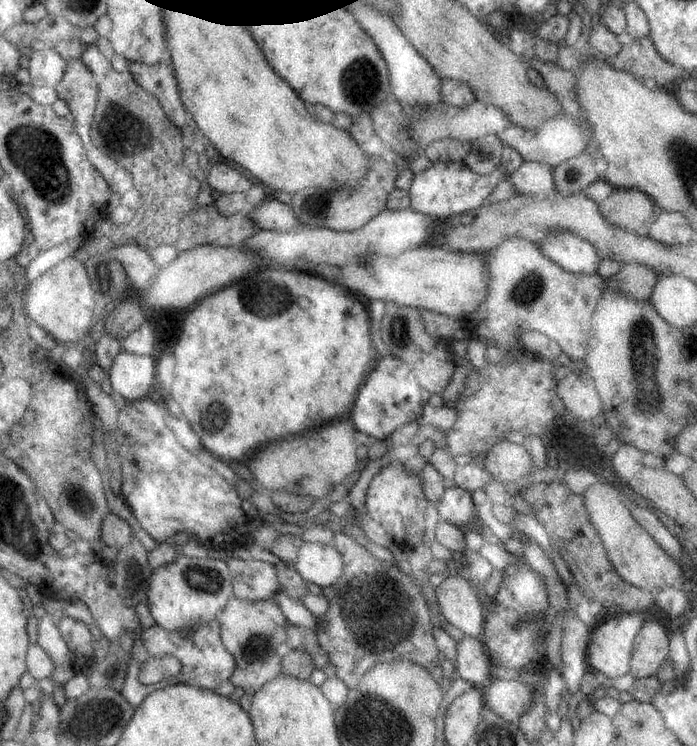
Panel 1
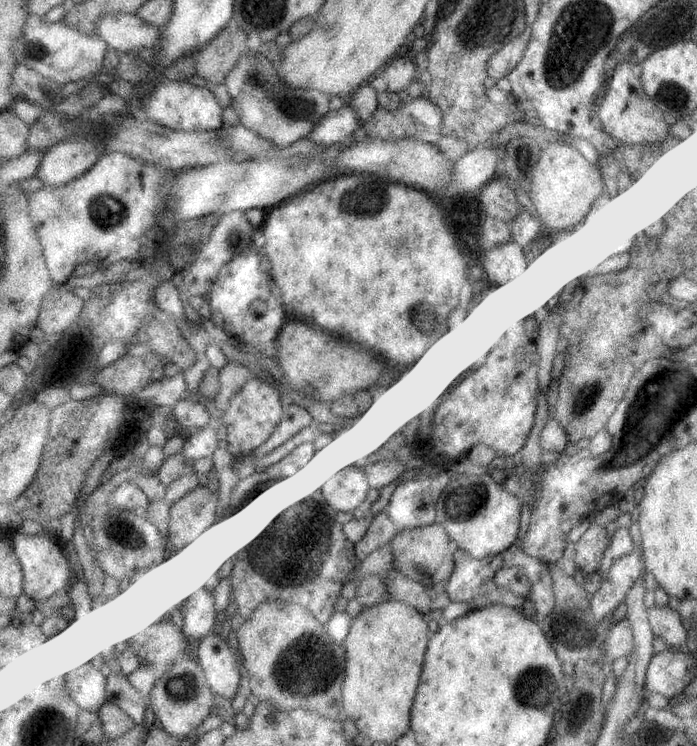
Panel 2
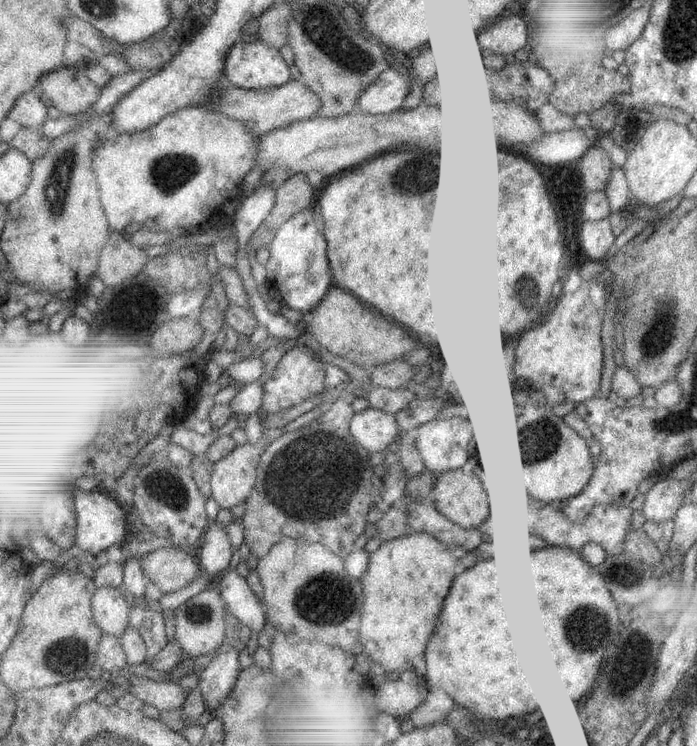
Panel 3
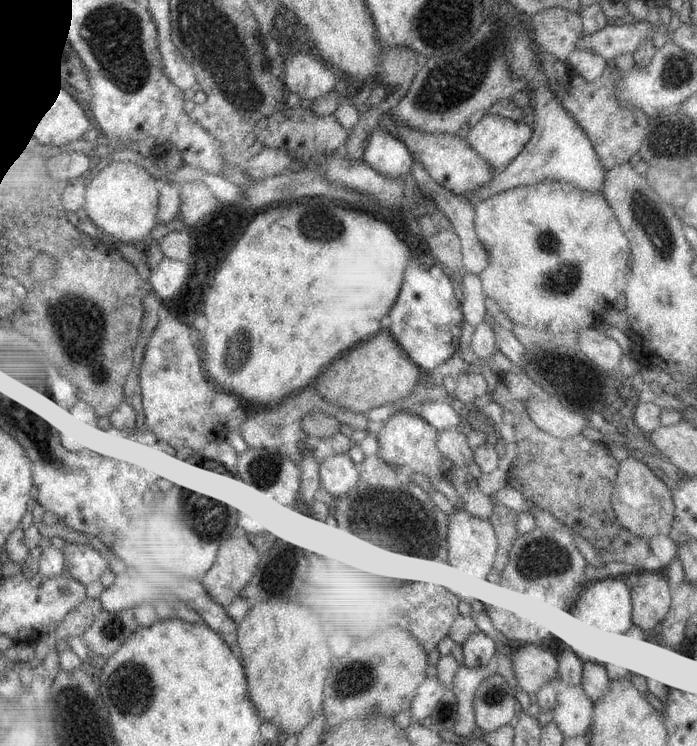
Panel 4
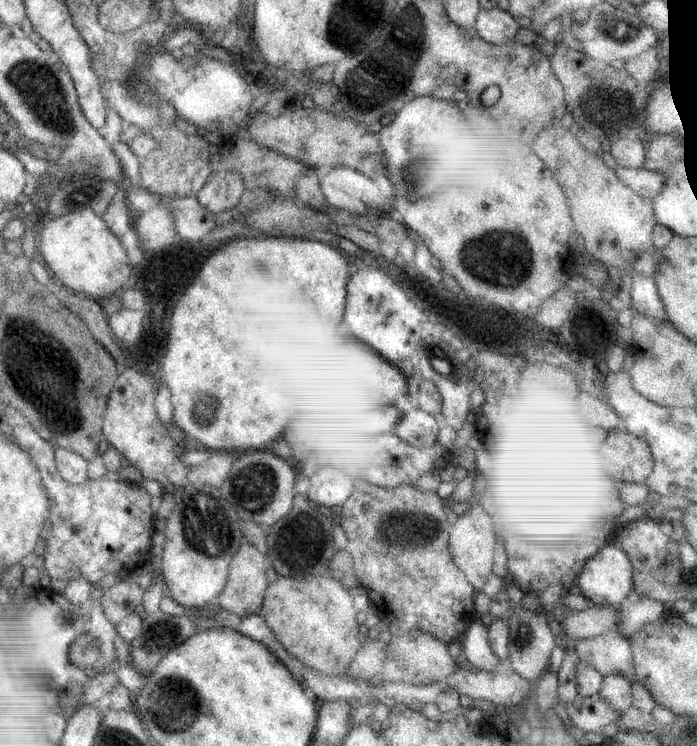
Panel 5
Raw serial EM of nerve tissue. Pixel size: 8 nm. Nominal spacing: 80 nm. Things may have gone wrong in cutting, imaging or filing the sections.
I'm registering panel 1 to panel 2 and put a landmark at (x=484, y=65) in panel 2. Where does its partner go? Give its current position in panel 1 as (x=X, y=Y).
(x=135, y=178)

